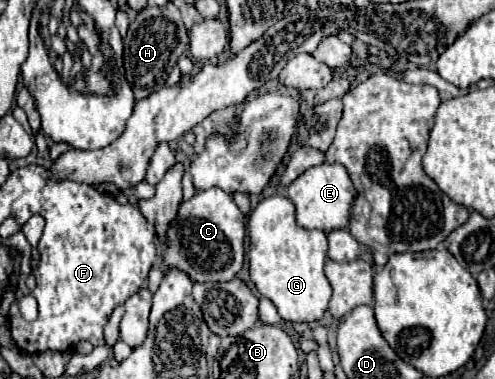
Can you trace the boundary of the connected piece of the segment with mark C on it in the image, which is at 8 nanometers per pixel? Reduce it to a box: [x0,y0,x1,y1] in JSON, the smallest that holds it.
[161,187,245,281]

